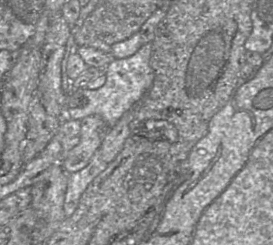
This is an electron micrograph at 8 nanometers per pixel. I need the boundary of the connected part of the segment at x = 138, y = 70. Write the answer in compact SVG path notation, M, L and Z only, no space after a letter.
M148 42L143 44L136 53L128 58L113 59L105 68L106 81L99 89L89 90L86 88L78 88L76 91L71 91L71 93L81 95L85 98L85 102L79 102L83 103L83 107L77 107L78 111L87 115L99 115L105 122L108 130L113 128L122 115L132 108L152 86L154 72L150 66L151 49L152 43Z

